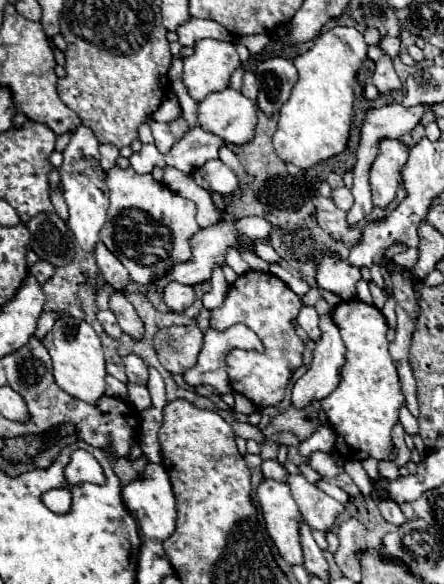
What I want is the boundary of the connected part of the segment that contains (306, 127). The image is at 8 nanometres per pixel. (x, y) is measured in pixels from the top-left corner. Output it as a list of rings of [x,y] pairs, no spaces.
[[[334,26],[324,32],[306,54],[300,54],[294,60],[300,76],[290,98],[280,108],[280,120],[272,140],[282,162],[310,168],[346,148],[352,126],[352,86],[362,60],[366,60],[366,52],[368,44],[358,30],[352,26]]]

